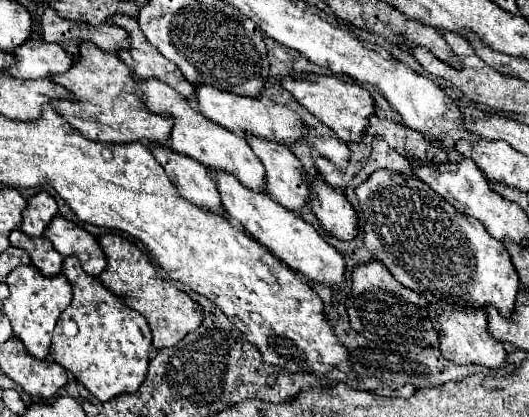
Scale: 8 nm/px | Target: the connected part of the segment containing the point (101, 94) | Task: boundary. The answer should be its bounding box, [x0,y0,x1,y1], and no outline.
[51,43,173,147]

